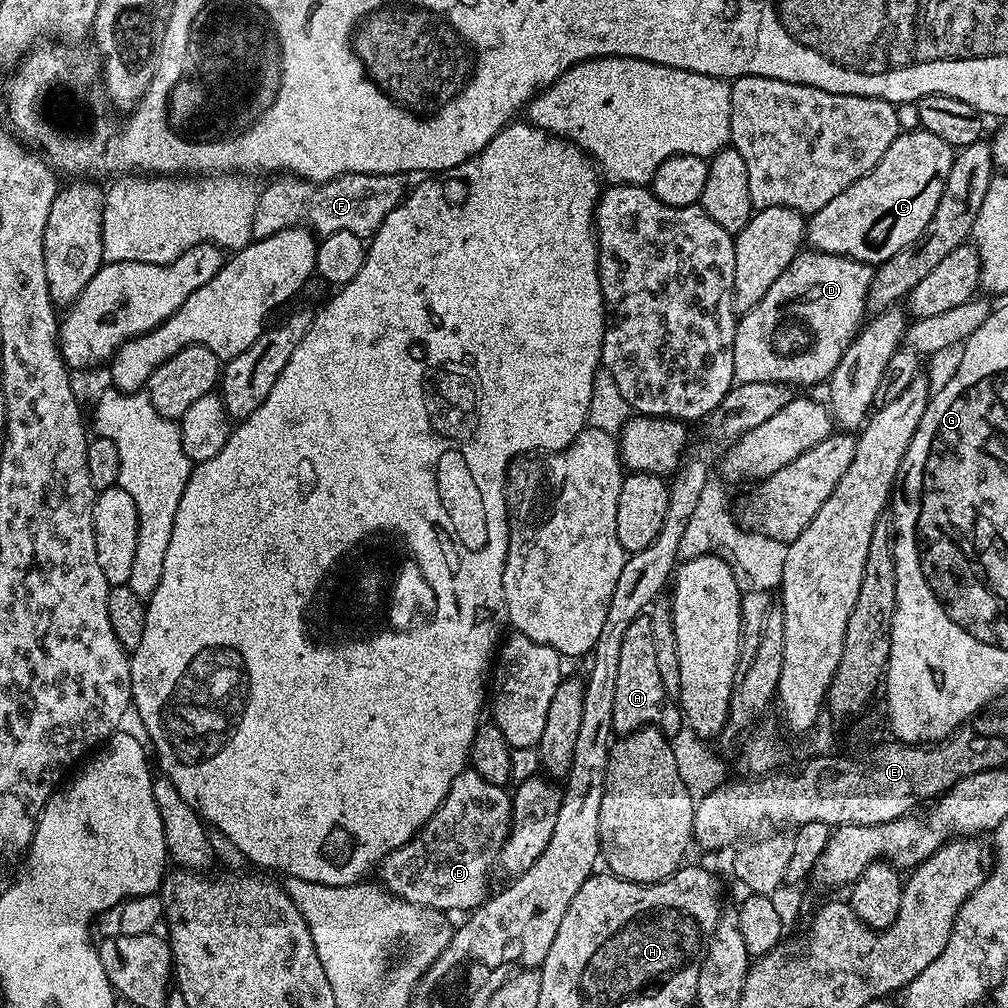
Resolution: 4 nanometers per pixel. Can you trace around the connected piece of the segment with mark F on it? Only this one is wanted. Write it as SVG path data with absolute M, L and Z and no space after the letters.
M347 172L344 176L327 180L325 184L314 184L291 174L280 174L273 180L276 180L273 184L261 187L256 197L253 240L270 238L272 234L297 226L307 226L321 237L338 230L350 230L350 234L371 238L378 226L382 226L386 214L400 205L410 188L409 177L404 174Z

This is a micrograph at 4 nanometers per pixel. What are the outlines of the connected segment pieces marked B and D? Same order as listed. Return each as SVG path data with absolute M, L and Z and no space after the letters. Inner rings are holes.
M471 770L460 772L458 778L454 778L454 782L450 786L446 798L438 806L438 810L434 810L434 814L420 827L419 832L410 838L410 842L406 842L401 848L394 850L384 859L384 863L381 864L378 869L378 875L384 879L384 881L382 881L383 887L391 892L393 896L401 896L406 902L417 904L423 908L438 908L445 914L452 912L464 912L463 914L468 914L471 913L472 909L479 908L489 895L488 875L491 874L492 868L494 872L494 869L497 867L500 859L500 848L508 836L508 827L512 821L512 802L509 793L507 791L504 793L504 791L505 789L501 787L501 785L495 784L494 782L486 782L486 778L482 778L482 774Z
M815 250L801 251L792 259L790 266L774 278L774 286L762 294L762 302L737 319L734 334L736 380L739 383L772 382L789 386L823 385L865 323L873 271L873 265L852 260L849 256L835 256Z

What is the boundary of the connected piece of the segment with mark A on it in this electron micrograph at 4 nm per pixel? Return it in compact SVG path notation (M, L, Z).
M651 615L634 618L622 638L622 651L618 657L618 678L614 693L613 733L627 734L638 728L659 728L665 734L673 734L682 728L682 713L677 701L662 686L662 674L658 674L658 658L654 655L654 630Z

